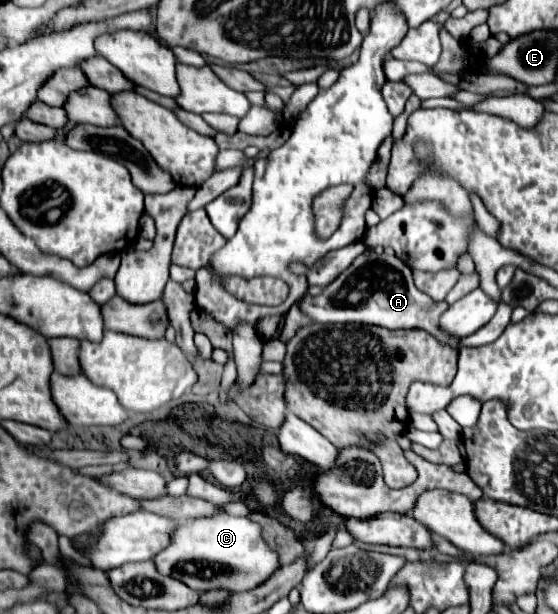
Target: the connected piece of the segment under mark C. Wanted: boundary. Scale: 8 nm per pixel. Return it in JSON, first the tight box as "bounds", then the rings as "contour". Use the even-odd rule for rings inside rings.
{"bounds":[151,514,279,592],"contour":[[[229,514],[179,524],[171,544],[167,544],[163,552],[157,552],[151,562],[159,572],[165,572],[165,576],[175,576],[197,592],[215,588],[225,588],[229,592],[253,590],[279,568],[279,556],[263,542],[261,528],[247,518]]]}

